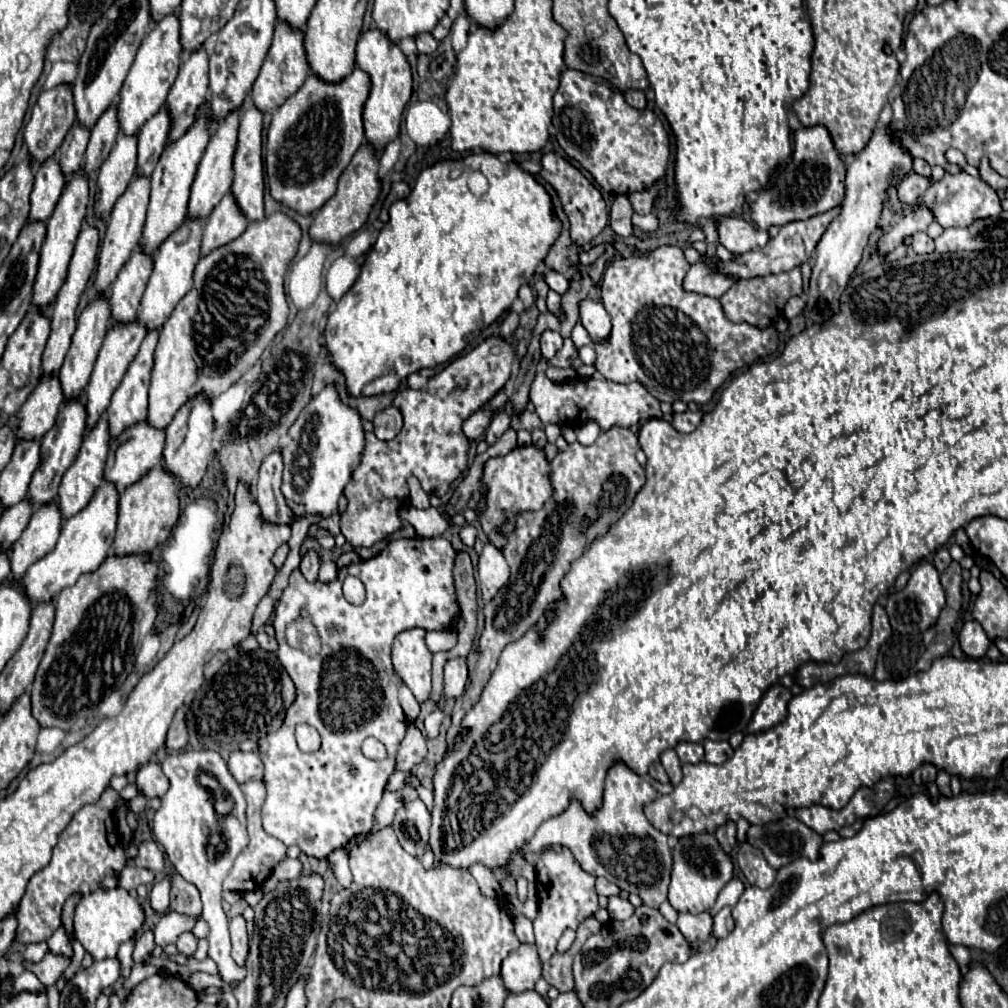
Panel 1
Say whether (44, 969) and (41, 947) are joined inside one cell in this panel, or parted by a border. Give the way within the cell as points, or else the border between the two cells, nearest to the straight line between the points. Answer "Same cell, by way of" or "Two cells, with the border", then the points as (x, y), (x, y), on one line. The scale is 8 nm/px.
Two cells, with the border (24, 960), (34, 962), (41, 961), (41, 959), (43, 959), (45, 953), (48, 950)

